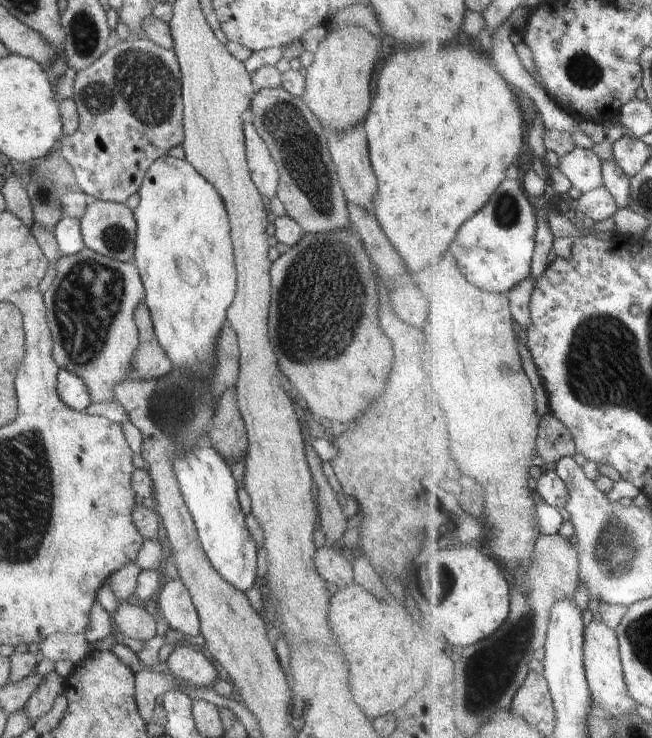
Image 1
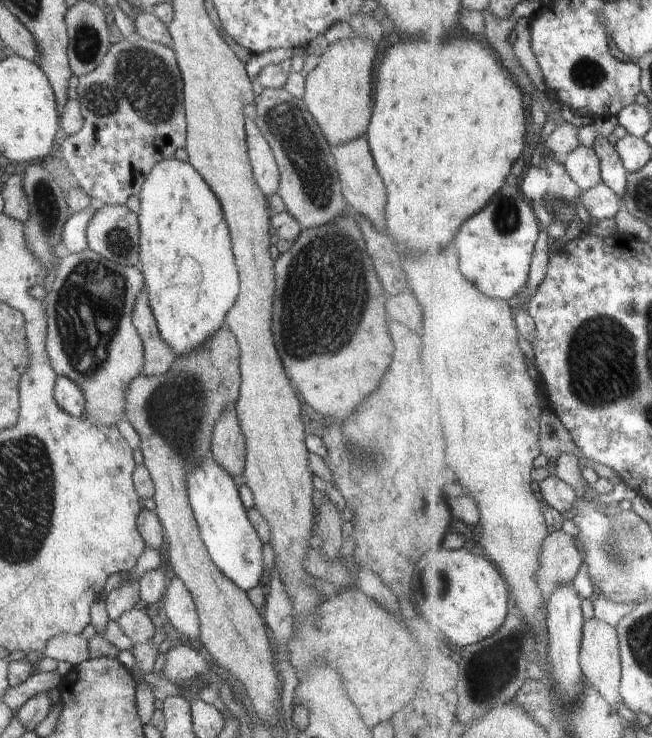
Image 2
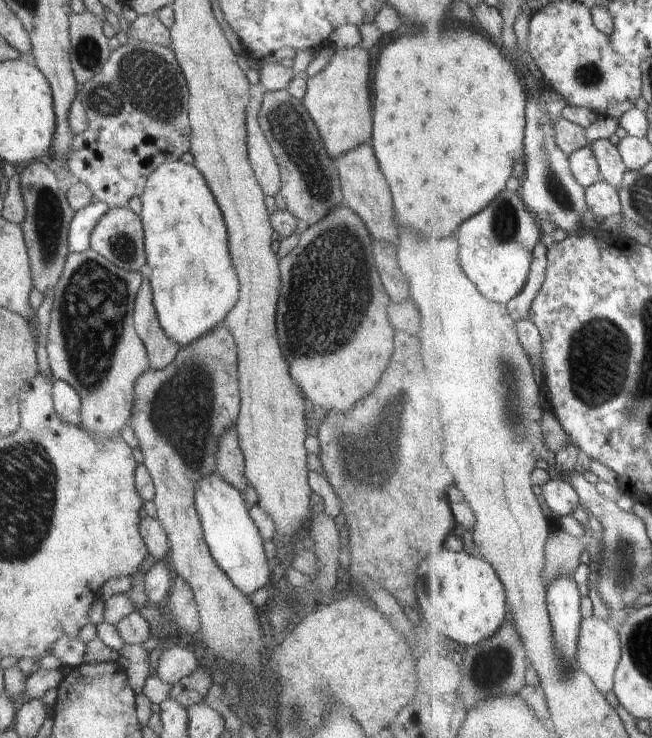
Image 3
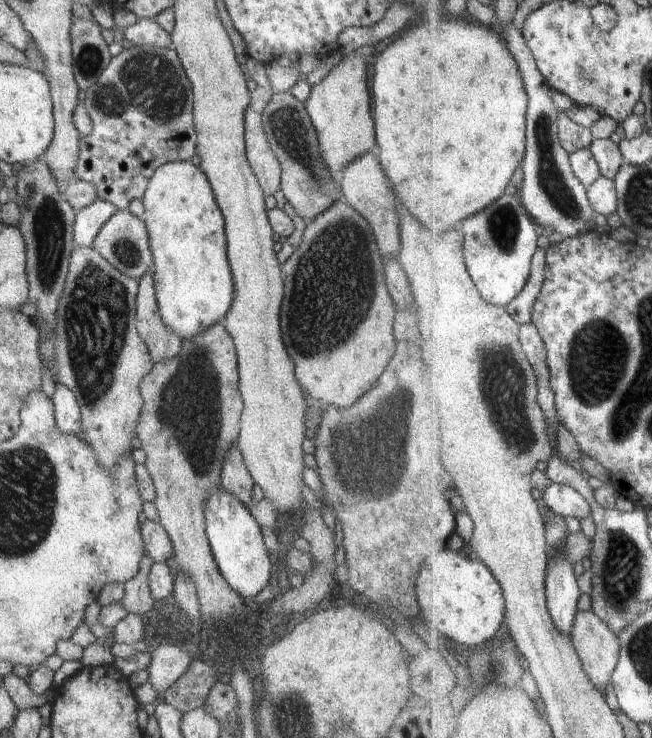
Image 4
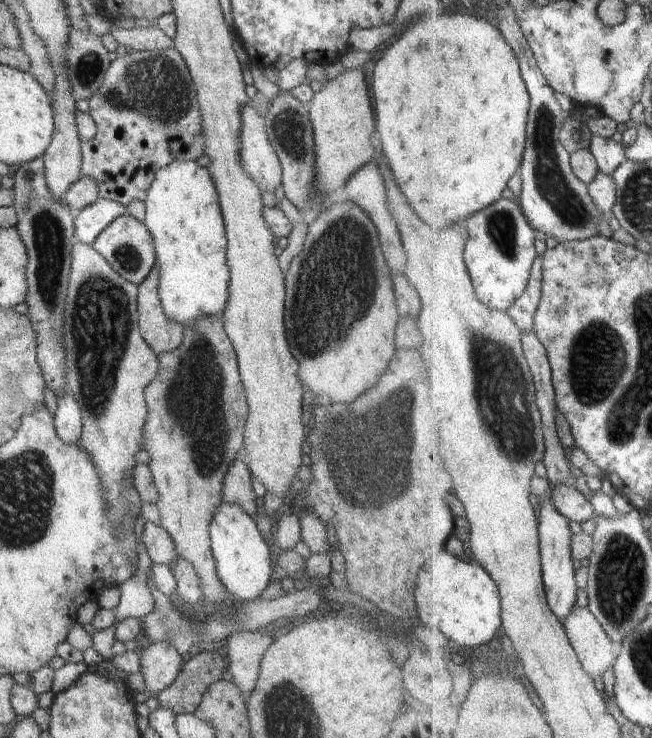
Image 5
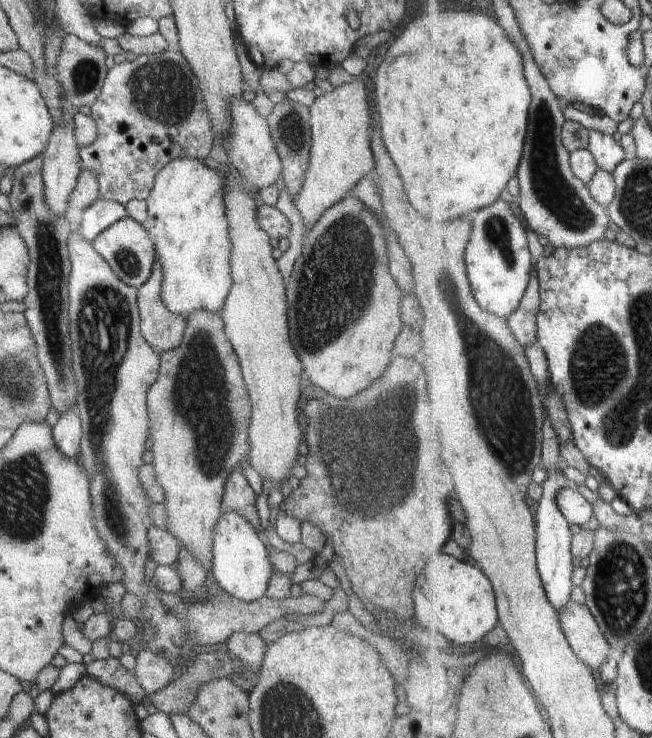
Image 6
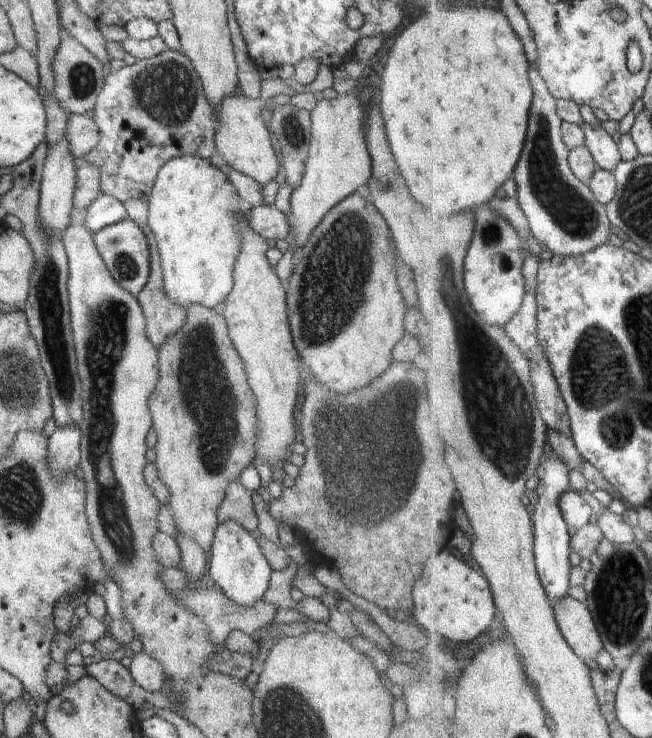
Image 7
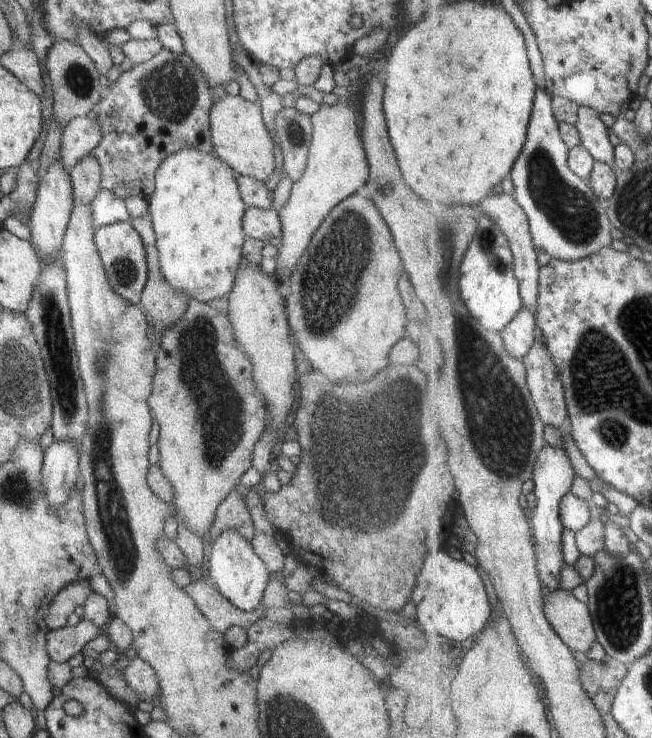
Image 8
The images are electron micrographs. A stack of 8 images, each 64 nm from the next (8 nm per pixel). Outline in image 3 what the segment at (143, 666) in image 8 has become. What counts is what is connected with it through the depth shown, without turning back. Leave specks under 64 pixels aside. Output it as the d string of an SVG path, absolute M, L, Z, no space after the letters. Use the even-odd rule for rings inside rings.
M178 645L164 648L159 657L156 675L164 684L172 686L190 676L198 664L196 656L186 648Z

